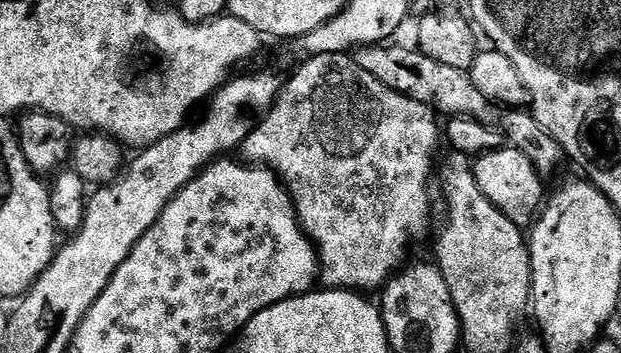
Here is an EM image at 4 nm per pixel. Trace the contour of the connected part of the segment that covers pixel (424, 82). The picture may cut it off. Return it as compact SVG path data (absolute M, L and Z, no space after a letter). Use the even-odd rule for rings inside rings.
M393 45L360 47L355 54L359 68L363 68L363 72L371 72L371 76L375 76L375 80L379 80L379 84L387 84L387 88L391 88L411 100L419 100L419 104L433 107L438 115L449 114L450 119L470 118L492 127L496 127L497 121L501 118L499 129L504 141L512 149L523 152L523 156L530 158L538 174L548 176L560 168L561 162L563 163L561 146L551 136L547 136L547 132L543 132L543 128L539 128L535 116L528 109L502 109L492 98L483 96L483 92L479 92L479 88L475 88L475 80L470 71L451 68L451 64L439 64L439 60L431 60L431 56L427 56L419 48L408 50L405 46Z

